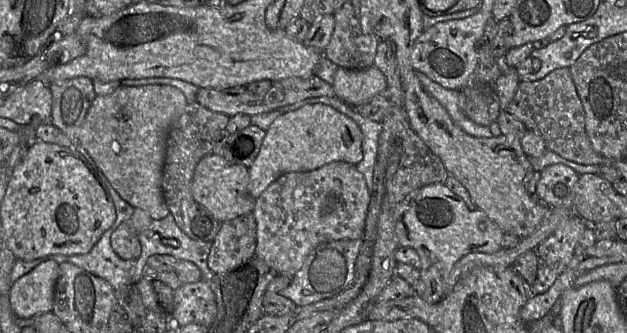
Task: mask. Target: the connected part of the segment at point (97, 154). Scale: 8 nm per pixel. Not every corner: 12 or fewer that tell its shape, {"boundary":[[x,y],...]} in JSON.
{"boundary":[[171,85],[96,95],[78,142],[119,195],[160,220]]}

